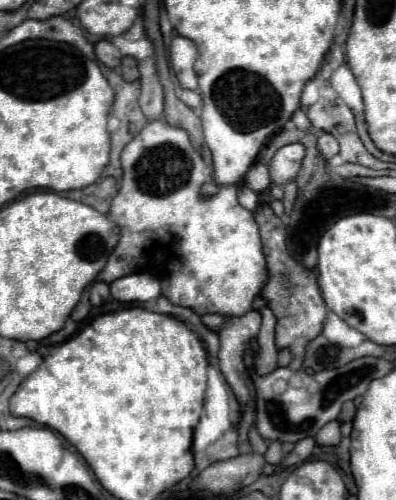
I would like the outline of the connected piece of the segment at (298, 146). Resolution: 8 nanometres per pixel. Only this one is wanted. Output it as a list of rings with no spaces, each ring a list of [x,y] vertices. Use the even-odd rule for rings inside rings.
[[[290,143],[282,149],[278,149],[278,153],[274,155],[274,159],[270,163],[272,181],[276,185],[282,185],[282,183],[296,179],[304,155],[306,155],[306,147],[302,143]]]

